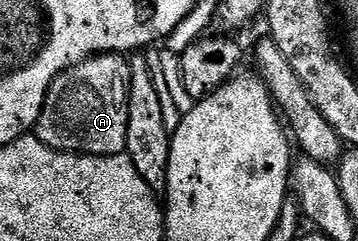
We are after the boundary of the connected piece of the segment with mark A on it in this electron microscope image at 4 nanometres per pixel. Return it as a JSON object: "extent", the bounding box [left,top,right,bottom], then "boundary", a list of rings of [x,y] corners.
{"extent":[35,53,130,155],"boundary":[[[102,53],[60,73],[48,89],[35,137],[62,153],[118,155],[126,147],[130,64],[119,53]]]}

